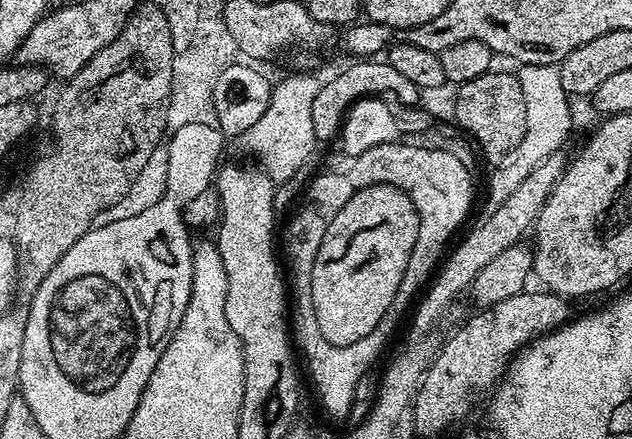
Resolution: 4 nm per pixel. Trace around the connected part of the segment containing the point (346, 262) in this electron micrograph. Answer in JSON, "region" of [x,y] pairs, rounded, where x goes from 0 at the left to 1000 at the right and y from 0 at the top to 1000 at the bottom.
{"region":[[[614,415],[573,428],[554,446],[541,483],[519,497],[516,538],[509,538],[509,565],[503,565],[503,592],[497,592],[494,672],[503,747],[522,784],[560,784],[598,747],[604,720],[611,720],[623,674],[633,663],[636,629],[653,604],[663,517],[665,494],[644,435]]]}

